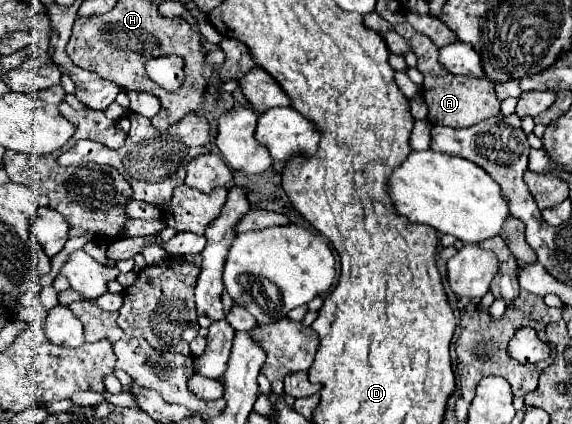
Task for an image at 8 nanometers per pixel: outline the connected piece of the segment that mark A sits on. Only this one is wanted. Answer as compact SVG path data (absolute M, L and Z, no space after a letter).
M413 45L413 53L417 55L417 69L425 77L423 99L429 107L429 121L433 125L447 125L447 127L463 129L499 111L501 99L497 99L493 81L479 79L479 77L457 77L453 73L445 73L445 69L441 69L437 61L437 53L439 53L437 45Z

